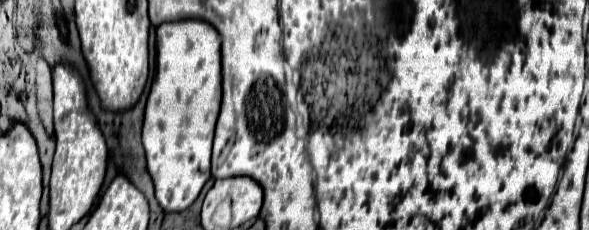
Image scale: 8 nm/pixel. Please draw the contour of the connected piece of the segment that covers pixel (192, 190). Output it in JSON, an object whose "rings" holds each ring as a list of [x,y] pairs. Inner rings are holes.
{"rings":[[[182,19],[162,23],[156,29],[158,65],[156,77],[148,95],[142,143],[146,149],[148,171],[156,187],[156,199],[166,213],[188,209],[200,195],[204,183],[211,178],[211,154],[214,129],[222,103],[222,53],[218,31],[200,19]]]}

